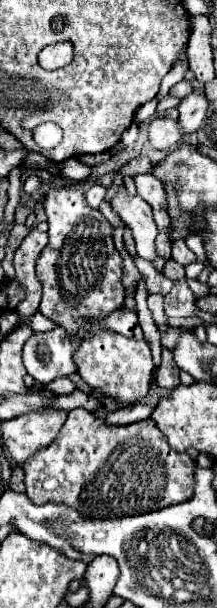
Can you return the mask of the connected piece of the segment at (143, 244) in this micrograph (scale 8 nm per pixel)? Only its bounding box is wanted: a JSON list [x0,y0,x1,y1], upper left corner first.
[111,187,167,271]

